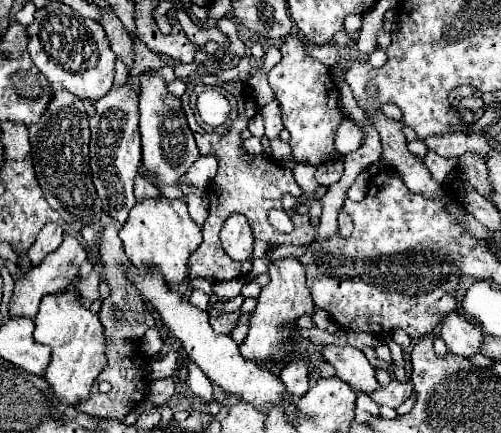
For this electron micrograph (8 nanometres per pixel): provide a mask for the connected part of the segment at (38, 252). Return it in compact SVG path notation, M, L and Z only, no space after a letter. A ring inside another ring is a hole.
M55 222L45 224L45 228L39 232L33 248L29 248L29 252L27 252L29 262L33 266L37 266L49 252L57 250L61 242L63 242L63 228L59 224L55 224Z

